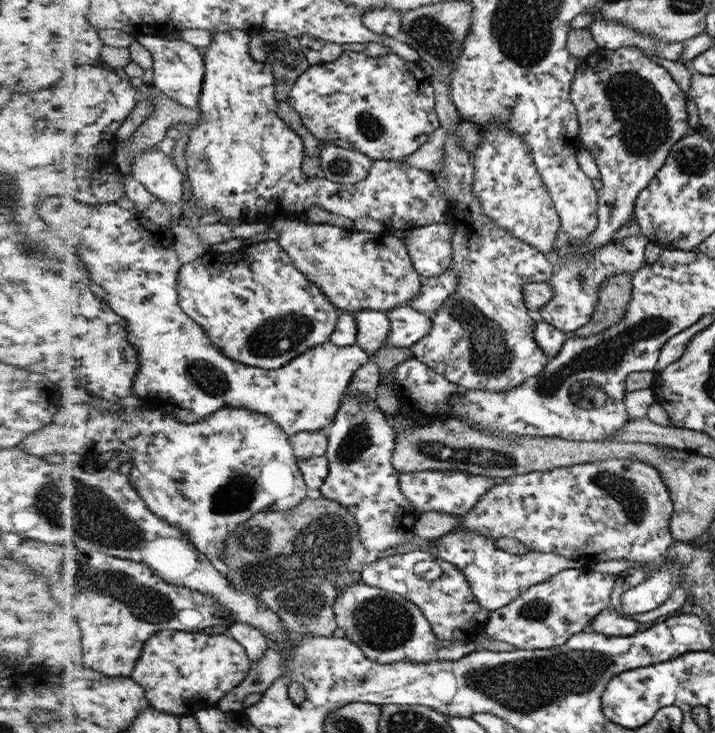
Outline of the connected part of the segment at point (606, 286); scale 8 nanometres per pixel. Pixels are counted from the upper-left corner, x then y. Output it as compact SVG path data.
M617 274L605 280L599 288L599 298L591 320L578 330L567 333L568 337L588 337L612 328L624 317L628 302L633 295L632 274Z

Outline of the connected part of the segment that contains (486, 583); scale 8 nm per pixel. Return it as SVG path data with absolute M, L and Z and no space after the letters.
M456 530L448 532L436 542L436 555L442 560L451 561L463 571L464 576L471 583L475 600L482 608L492 612L511 604L518 595L523 594L530 587L558 575L566 569L580 569L587 566L584 560L574 560L555 552L534 552L517 555L502 551L494 546L494 538L478 536L474 532Z

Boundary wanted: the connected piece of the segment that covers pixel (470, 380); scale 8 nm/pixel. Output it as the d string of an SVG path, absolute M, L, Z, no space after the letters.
M454 127L452 131L448 131L445 136L445 166L443 170L439 172L432 172L432 176L437 182L437 185L440 188L440 192L444 194L447 198L449 204L449 210L447 213L447 222L453 226L453 248L454 255L452 258L452 269L459 276L459 286L457 286L457 291L454 295L447 299L447 302L439 308L438 311L430 315L432 326L430 332L424 335L419 341L416 341L411 346L411 351L413 352L413 357L419 361L423 361L424 364L427 364L431 369L434 369L437 373L440 373L442 376L447 377L449 381L455 382L457 385L468 390L485 390L486 392L498 392L500 390L512 390L513 387L521 386L524 382L527 382L531 376L538 376L543 372L547 367L548 355L544 352L544 348L540 344L536 344L535 339L535 324L534 320L528 316L528 311L526 310L526 301L523 299L523 286L529 282L546 282L550 281L554 276L554 270L552 269L552 264L548 262L544 252L540 251L536 247L526 244L523 240L520 240L519 237L512 236L511 232L508 232L505 228L498 226L493 223L493 220L490 220L482 211L479 202L479 198L475 196L473 192L474 187L474 176L475 168L471 163L472 153L468 152L467 149L461 147L459 144L459 135L458 127Z

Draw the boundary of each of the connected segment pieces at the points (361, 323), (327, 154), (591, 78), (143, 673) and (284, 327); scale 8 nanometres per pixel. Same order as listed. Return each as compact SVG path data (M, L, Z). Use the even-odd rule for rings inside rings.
M366 309L354 311L352 316L358 322L356 345L369 354L376 353L387 345L391 334L391 321L385 312Z
M328 144L321 150L320 175L332 183L354 184L367 178L374 160L364 153Z
M634 46L616 50L599 48L589 58L583 58L571 84L571 100L579 115L579 139L598 162L603 188L599 194L599 226L591 232L586 245L589 255L614 240L614 234L634 214L636 197L664 164L670 149L678 140L692 132L688 125L687 93L676 84L668 69L644 56Z
M166 630L148 640L144 654L138 659L135 671L130 674L147 692L150 706L169 714L186 716L197 711L219 706L219 702L232 690L238 688L253 670L253 663L247 648L235 637L226 633L210 635L201 631L186 632Z
M267 240L254 243L250 246L244 246L235 253L222 253L220 251L210 250L202 255L196 262L190 262L183 266L179 278L179 291L181 294L181 304L184 310L193 316L212 337L212 340L221 348L229 357L242 361L244 364L256 365L260 368L278 370L291 363L295 358L306 354L312 347L328 342L332 334L334 334L336 326L336 318L338 312L334 305L328 300L327 295L322 289L313 283L313 280L302 270L296 268L292 255L279 243L278 240Z

